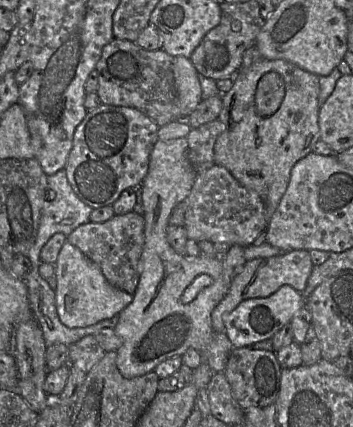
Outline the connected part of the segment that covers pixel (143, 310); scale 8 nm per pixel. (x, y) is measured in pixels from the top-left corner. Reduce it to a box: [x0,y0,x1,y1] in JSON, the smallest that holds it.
[113,137,234,378]

